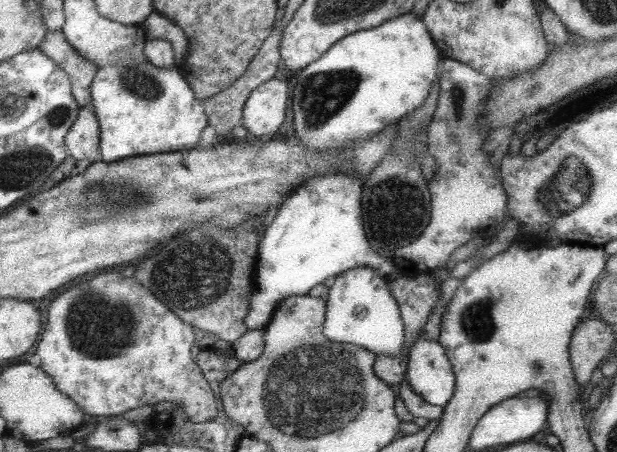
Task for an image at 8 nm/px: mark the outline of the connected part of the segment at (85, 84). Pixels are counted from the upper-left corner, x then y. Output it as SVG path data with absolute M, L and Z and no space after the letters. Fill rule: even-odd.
M61 29L46 32L44 40L37 48L66 73L72 83L73 98L78 106L90 103L92 99L90 86L96 76L97 67L73 49Z

